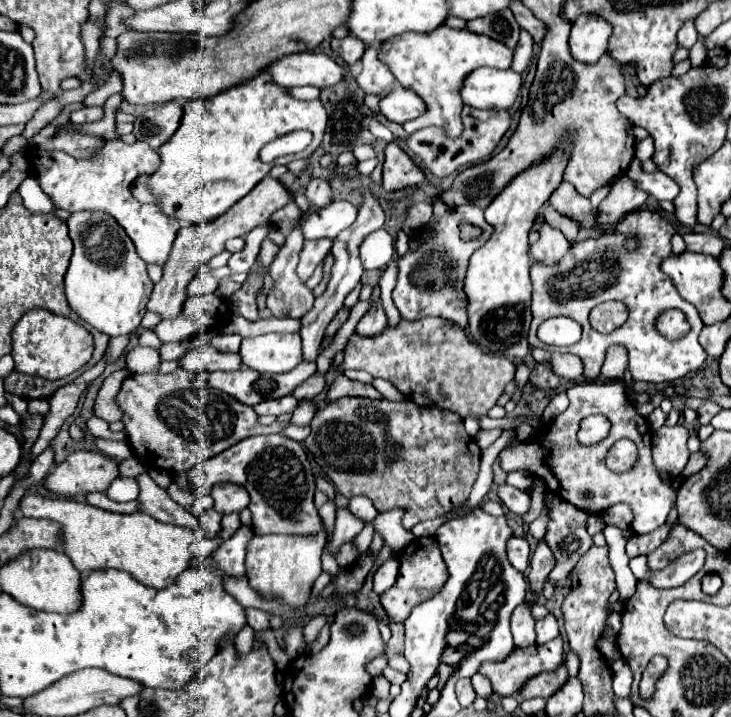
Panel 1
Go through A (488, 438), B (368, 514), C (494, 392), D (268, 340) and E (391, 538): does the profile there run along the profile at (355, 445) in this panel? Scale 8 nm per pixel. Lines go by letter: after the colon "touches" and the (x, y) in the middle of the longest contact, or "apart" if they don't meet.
A: touches (477, 443)
B: touches (369, 498)
C: touches (434, 406)
D: apart
E: touches (402, 516)

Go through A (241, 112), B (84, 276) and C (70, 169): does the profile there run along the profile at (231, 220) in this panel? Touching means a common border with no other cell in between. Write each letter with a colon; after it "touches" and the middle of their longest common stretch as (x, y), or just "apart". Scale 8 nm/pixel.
A: touches (229, 207)
B: touches (148, 298)
C: touches (172, 246)

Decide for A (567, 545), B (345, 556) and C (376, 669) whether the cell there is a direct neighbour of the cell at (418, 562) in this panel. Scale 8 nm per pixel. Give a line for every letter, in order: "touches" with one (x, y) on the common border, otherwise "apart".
A: apart
B: apart
C: apart

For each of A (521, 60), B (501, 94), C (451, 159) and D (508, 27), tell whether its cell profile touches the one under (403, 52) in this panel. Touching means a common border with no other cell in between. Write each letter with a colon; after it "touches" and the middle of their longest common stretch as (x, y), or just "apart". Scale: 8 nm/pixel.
A: touches (512, 59)
B: touches (471, 73)
C: touches (444, 128)
D: touches (491, 38)

